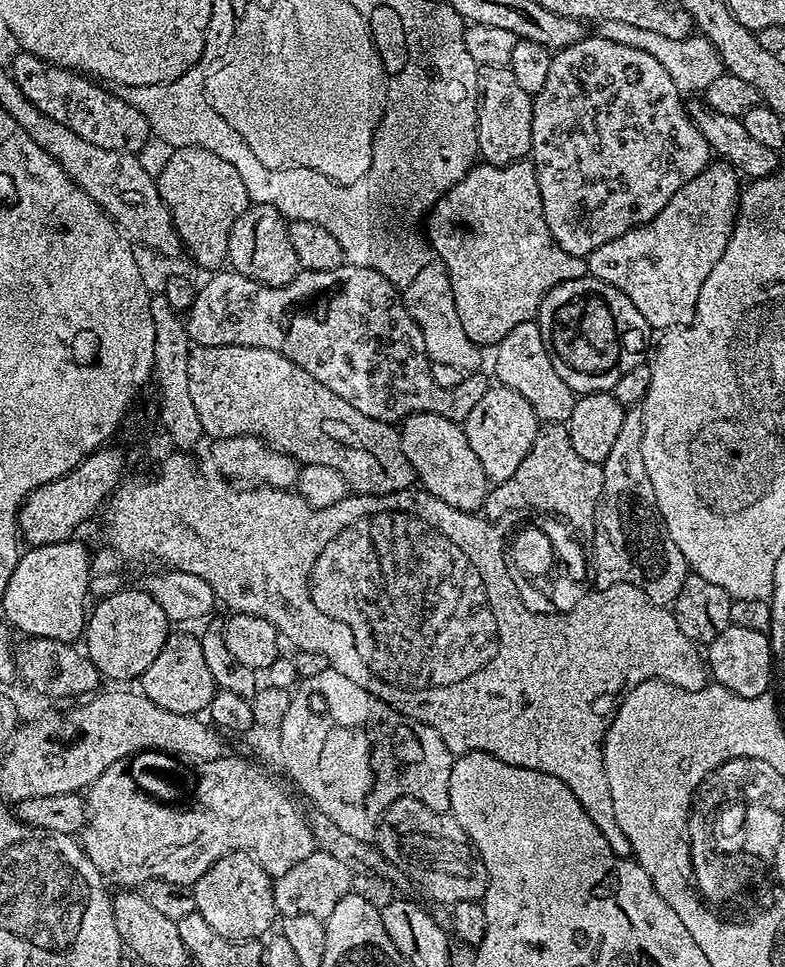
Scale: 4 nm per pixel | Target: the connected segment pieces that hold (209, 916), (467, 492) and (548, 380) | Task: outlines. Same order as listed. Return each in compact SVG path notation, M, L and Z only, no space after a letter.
M231 852L229 856L218 858L202 878L198 878L195 884L191 885L192 896L196 899L196 911L206 918L210 930L214 930L222 938L227 940L254 940L263 937L263 932L268 927L275 925L278 920L274 894L272 893L273 877L262 870L262 866L254 858L250 858L241 852Z
M415 412L399 425L402 454L410 458L410 466L416 471L419 487L434 498L446 502L463 512L479 513L490 491L490 481L482 462L470 450L463 427L455 420L447 420L438 414Z
M536 320L522 322L522 326L514 326L506 338L495 345L496 376L501 385L518 390L526 402L534 410L537 420L550 424L564 424L570 418L578 399L566 382L554 370L554 362L550 362L550 354L546 350L546 342L542 342L542 330Z

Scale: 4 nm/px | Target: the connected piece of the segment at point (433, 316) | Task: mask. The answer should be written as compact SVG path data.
M424 264L422 270L418 270L417 276L403 288L402 303L410 318L414 318L418 330L422 330L428 359L432 364L454 366L464 374L472 374L479 369L476 367L480 364L481 349L474 342L470 342L470 338L466 338L466 330L462 330L462 322L458 322L458 310L454 306L454 294L444 264Z

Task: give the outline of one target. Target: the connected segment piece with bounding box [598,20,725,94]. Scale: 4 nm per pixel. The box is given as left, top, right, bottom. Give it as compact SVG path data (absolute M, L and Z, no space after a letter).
M609 20L599 25L598 34L610 42L618 42L618 46L631 46L633 50L643 50L645 54L651 54L665 68L666 74L670 74L674 86L678 86L681 94L702 94L710 86L710 82L714 82L714 78L725 75L724 63L718 50L714 50L712 43L699 34L687 36L685 40L666 38L666 34L653 34L651 30L630 26L630 22Z

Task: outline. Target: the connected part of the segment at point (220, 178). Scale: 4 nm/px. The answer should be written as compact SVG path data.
M177 148L167 154L168 161L165 162L164 169L158 172L156 185L162 202L170 210L183 251L192 255L192 260L198 267L208 268L207 270L219 269L228 259L230 226L234 226L234 222L248 209L250 203L246 186L242 186L242 178L238 178L238 170L234 170L230 162L218 158L218 154L210 154L210 150Z

